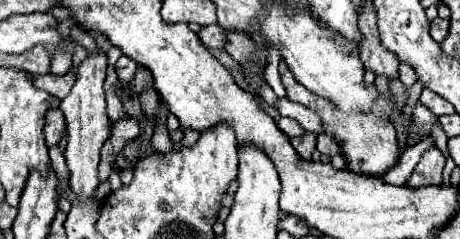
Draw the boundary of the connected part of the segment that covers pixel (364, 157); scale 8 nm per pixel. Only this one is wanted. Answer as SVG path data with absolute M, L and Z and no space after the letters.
M281 61L279 65L279 73L281 73L281 81L287 89L287 97L295 103L301 103L309 109L313 109L325 125L325 135L331 135L339 141L341 145L341 153L347 159L347 169L353 173L365 173L365 175L381 175L385 171L389 171L397 161L399 161L399 147L397 147L397 137L395 137L395 127L385 121L385 117L377 117L373 113L357 113L357 115L347 115L341 109L337 109L329 99L317 97L315 93L311 93L309 89L305 89L301 83L295 81L293 73L289 71L289 67L285 65L285 61Z

